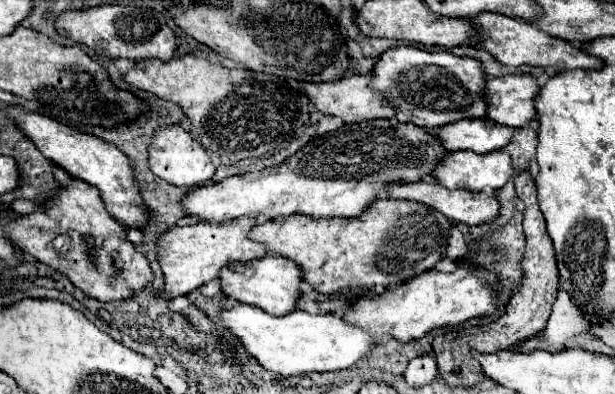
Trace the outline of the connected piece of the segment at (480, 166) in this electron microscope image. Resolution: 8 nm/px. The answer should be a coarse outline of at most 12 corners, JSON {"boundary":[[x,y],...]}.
{"boundary":[[502,150],[446,152],[432,178],[446,188],[498,190],[514,168]]}

